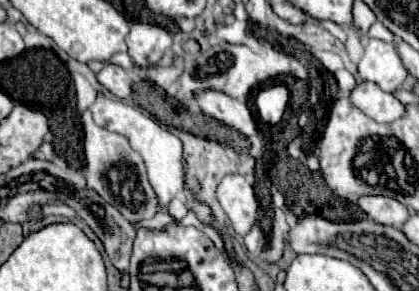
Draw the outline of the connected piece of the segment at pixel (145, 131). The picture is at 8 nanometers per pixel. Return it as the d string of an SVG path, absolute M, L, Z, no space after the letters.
M103 94L97 96L95 104L91 106L91 112L93 112L93 120L99 126L107 126L107 130L129 138L131 146L145 160L149 184L155 190L155 196L159 202L159 212L167 212L167 204L173 200L175 194L179 194L183 190L183 144L181 144L181 140L175 134L171 134L165 126L161 126L155 116L151 116L131 104L105 98Z

